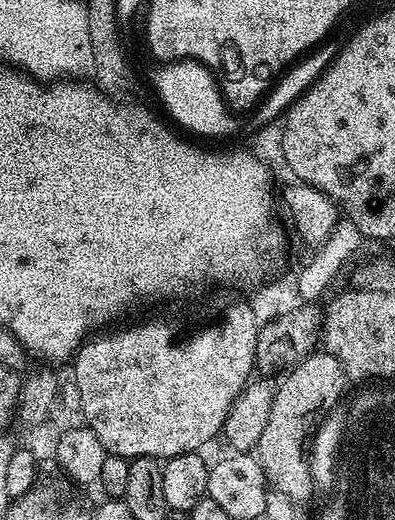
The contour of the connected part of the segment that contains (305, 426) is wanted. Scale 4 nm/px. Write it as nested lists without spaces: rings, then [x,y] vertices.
[[[325,351],[307,353],[287,373],[290,374],[283,379],[282,386],[274,389],[272,407],[256,446],[256,456],[269,488],[282,493],[289,501],[301,503],[316,490],[310,473],[308,442],[319,422],[339,403],[342,388],[347,388],[348,382],[342,364]]]

